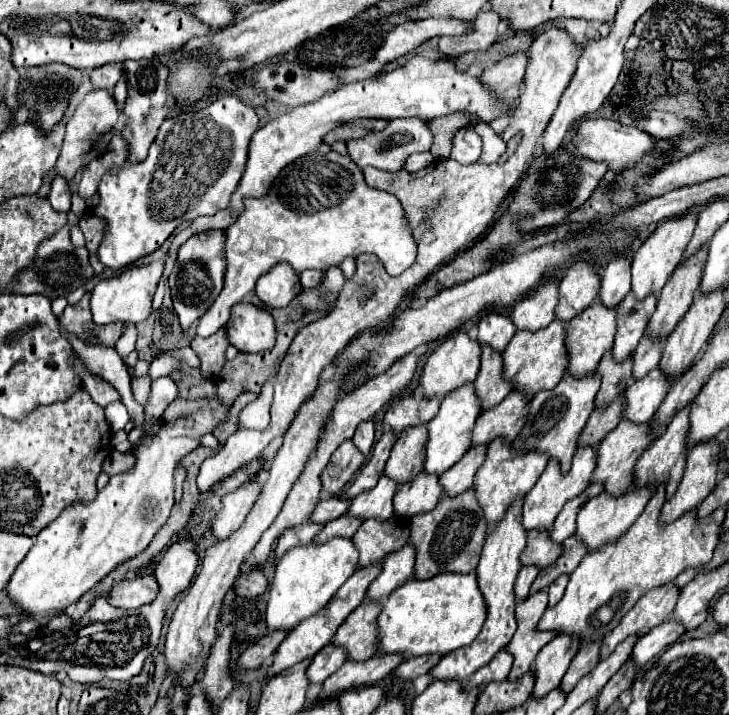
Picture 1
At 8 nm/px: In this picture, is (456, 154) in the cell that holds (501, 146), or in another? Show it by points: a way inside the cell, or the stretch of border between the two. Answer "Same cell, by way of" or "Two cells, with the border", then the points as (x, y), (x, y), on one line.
Two cells, with the border (472, 126), (474, 132), (478, 133), (478, 135), (480, 135), (483, 138), (484, 149), (477, 162)

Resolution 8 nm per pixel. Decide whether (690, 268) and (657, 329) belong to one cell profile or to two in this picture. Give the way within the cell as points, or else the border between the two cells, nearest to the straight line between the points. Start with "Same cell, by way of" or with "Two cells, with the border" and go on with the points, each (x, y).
Same cell, by way of (670, 296), (656, 325)

